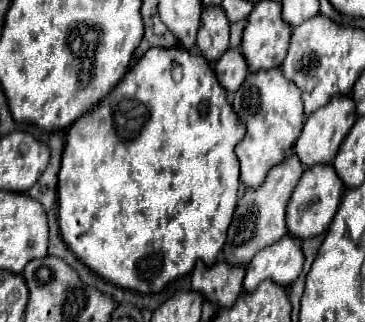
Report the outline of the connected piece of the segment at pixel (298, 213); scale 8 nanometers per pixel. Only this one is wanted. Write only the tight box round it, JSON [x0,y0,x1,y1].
[287,164,343,240]

